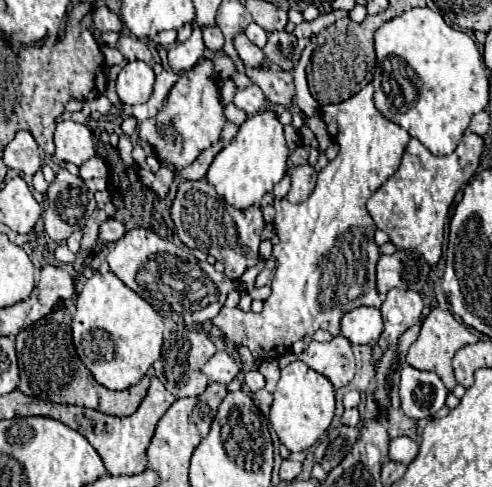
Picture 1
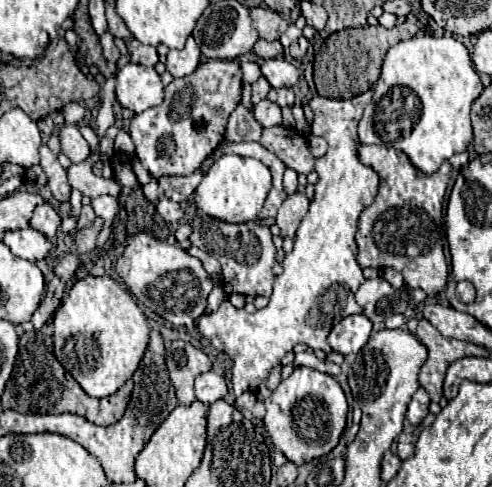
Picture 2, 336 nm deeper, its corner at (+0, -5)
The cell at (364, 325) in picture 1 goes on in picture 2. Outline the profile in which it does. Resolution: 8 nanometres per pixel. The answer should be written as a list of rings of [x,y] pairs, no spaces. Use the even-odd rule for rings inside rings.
[[[353,314],[337,322],[329,332],[329,346],[343,356],[357,354],[371,336],[371,322],[365,314]]]

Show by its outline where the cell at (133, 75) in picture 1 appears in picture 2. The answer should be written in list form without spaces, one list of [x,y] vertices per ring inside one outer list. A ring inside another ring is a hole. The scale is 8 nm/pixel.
[[[125,64],[115,76],[115,94],[123,108],[135,114],[163,102],[163,84],[155,68]]]

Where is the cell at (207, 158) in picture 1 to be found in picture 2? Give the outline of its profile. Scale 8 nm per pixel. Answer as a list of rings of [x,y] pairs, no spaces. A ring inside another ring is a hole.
[[[261,76],[255,84],[253,84],[253,102],[261,102],[263,98],[267,98],[267,92],[271,90],[271,86],[269,86],[269,82],[267,82],[267,78],[265,76]]]

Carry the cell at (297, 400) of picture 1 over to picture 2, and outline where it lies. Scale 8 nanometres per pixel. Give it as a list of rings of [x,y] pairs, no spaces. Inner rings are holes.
[[[297,366],[289,378],[281,380],[271,398],[265,400],[263,424],[275,448],[281,450],[287,460],[301,466],[313,458],[329,454],[339,444],[339,438],[345,430],[345,418],[347,400],[337,380],[313,368]]]

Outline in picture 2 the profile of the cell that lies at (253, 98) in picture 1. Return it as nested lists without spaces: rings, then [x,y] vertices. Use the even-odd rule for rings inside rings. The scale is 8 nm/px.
[[[261,100],[257,106],[255,106],[255,118],[261,126],[269,128],[269,126],[279,126],[281,124],[281,108],[271,102],[271,100]]]

